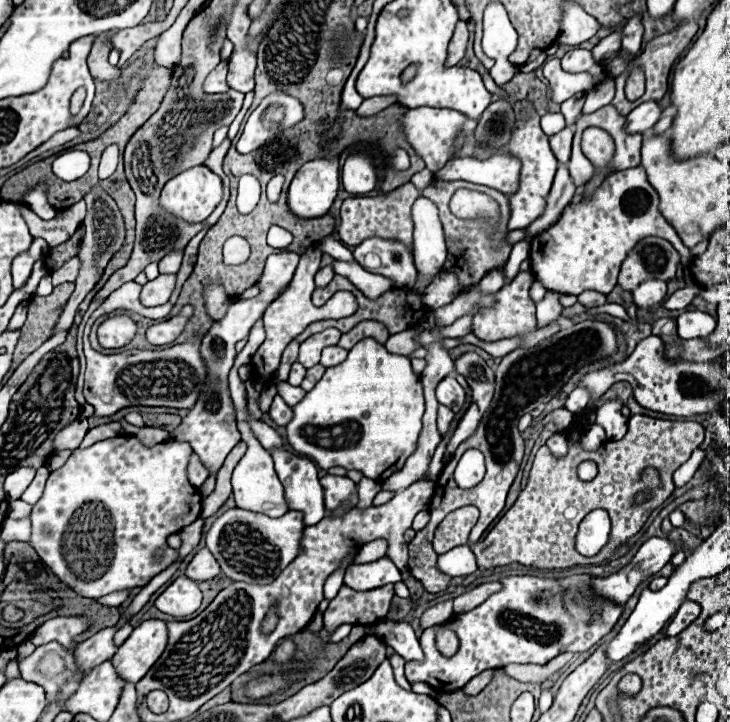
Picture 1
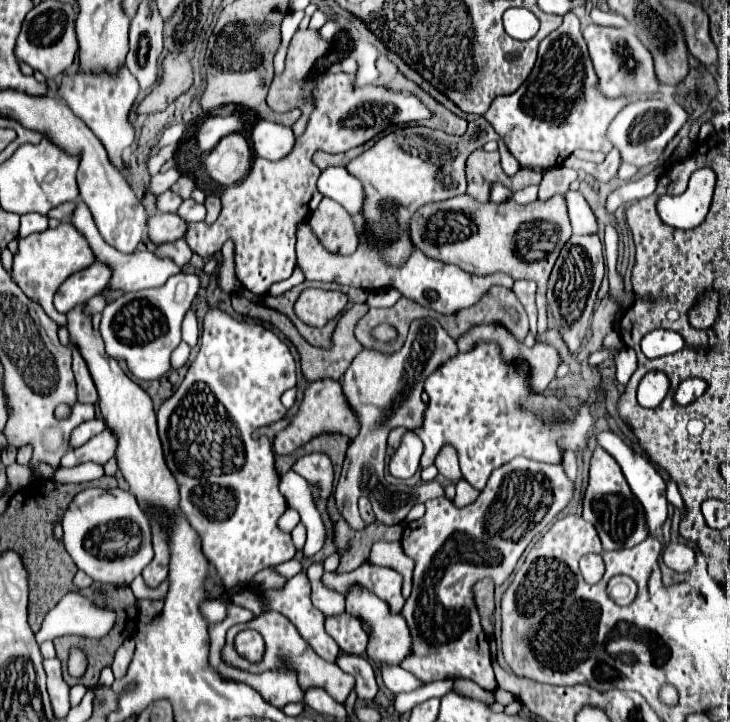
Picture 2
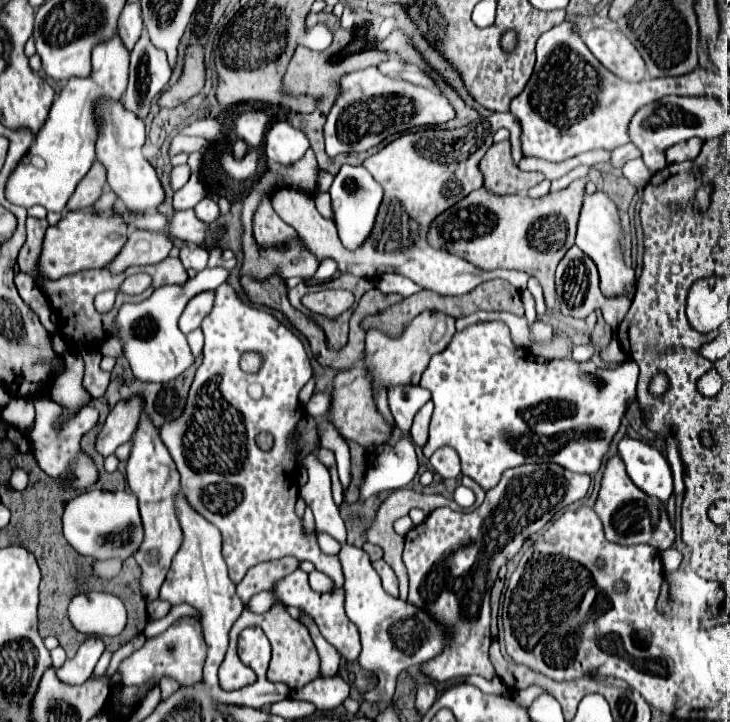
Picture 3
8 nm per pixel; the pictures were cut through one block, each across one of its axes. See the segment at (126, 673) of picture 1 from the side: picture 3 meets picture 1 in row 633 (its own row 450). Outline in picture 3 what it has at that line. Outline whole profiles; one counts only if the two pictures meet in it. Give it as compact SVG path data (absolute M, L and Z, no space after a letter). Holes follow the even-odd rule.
M142 414L142 420L134 434L132 454L126 464L126 480L138 498L140 516L144 524L144 540L140 548L134 552L134 558L142 570L140 592L146 602L154 602L158 600L160 586L170 570L170 562L178 552L178 548L182 546L182 530L174 508L174 496L180 490L180 476L174 466L174 460L170 458L168 450L164 448L164 442L160 440L158 430L154 428L154 424L148 420L146 414Z

